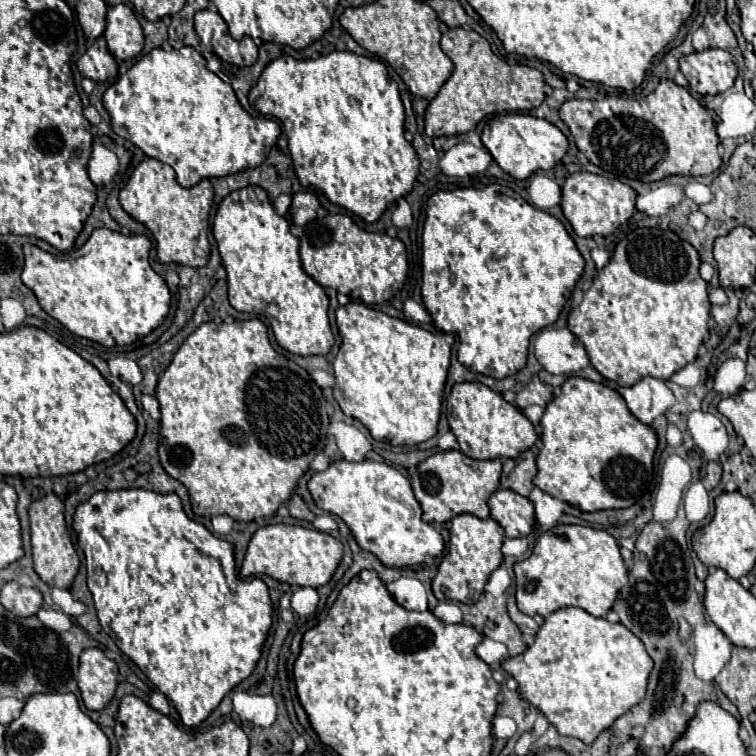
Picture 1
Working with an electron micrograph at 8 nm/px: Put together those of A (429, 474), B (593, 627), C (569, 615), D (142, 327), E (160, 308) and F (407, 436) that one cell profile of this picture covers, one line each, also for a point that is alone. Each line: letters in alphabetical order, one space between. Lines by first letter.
A
B C
D E
F

